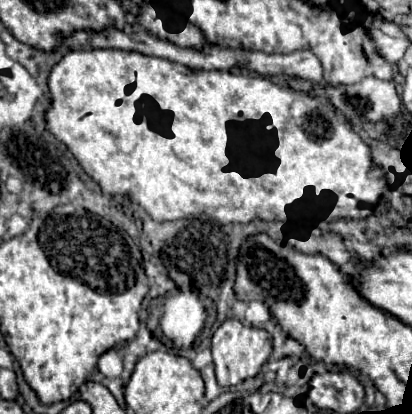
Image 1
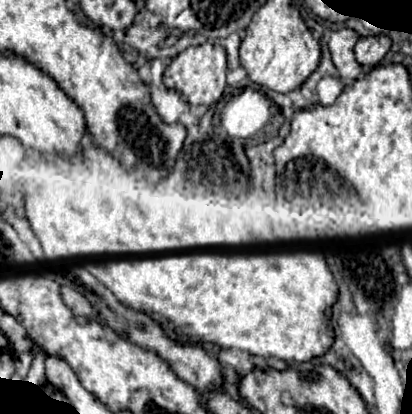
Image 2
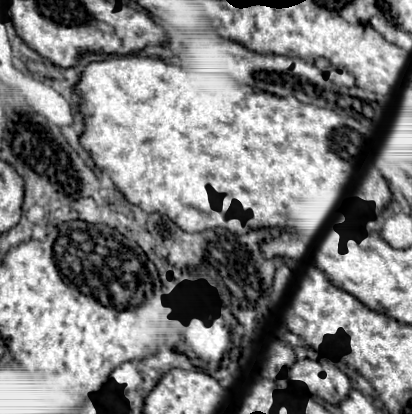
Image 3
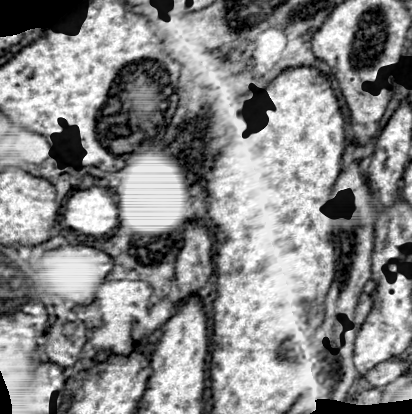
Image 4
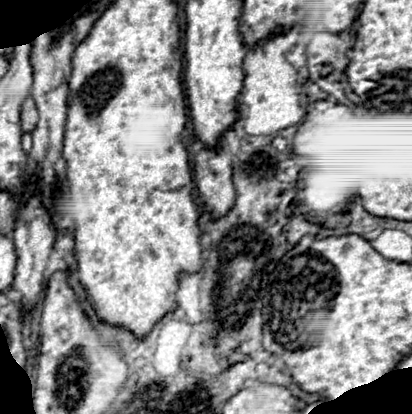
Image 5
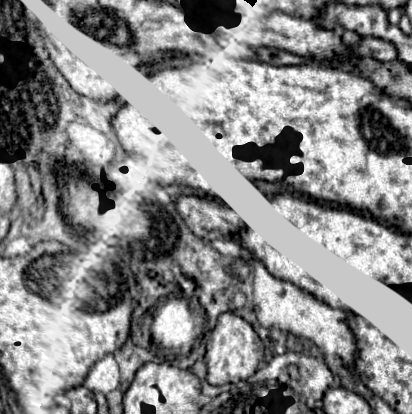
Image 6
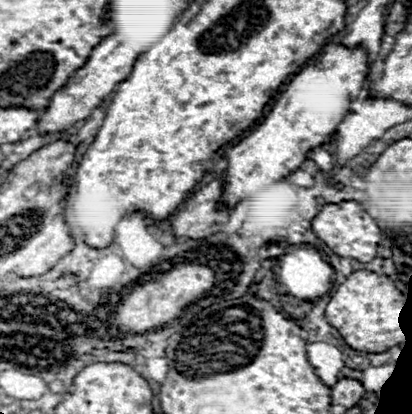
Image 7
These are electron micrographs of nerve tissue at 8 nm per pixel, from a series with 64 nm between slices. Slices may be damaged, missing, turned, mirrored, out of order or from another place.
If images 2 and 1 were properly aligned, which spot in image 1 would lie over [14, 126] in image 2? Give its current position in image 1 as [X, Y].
[408, 263]

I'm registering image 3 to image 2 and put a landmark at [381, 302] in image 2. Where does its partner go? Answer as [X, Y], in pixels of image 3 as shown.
[24, 133]

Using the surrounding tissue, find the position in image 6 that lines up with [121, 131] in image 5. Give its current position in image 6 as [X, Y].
[321, 130]

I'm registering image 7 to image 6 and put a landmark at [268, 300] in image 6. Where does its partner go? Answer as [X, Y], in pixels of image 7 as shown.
[314, 179]

